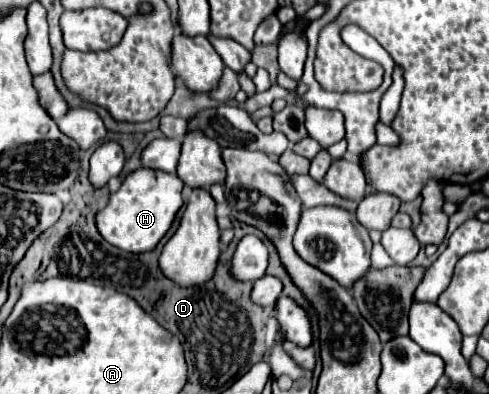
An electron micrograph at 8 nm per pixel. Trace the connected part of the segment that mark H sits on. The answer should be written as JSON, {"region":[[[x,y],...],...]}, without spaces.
{"region":[[[141,167],[129,173],[123,179],[121,187],[115,193],[111,193],[107,207],[95,215],[101,237],[123,251],[131,253],[153,251],[161,237],[169,231],[179,207],[183,205],[181,189],[183,189],[181,179],[165,171]]]}

